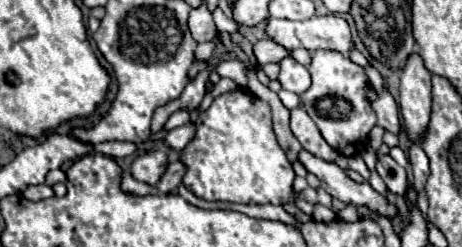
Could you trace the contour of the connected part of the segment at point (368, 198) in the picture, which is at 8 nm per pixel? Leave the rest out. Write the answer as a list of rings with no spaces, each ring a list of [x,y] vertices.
[[[300,151],[298,159],[306,165],[306,169],[310,173],[314,173],[320,179],[322,189],[326,189],[334,199],[340,199],[344,203],[364,205],[372,213],[382,215],[390,221],[398,217],[398,207],[394,203],[390,203],[384,195],[374,191],[368,181],[356,183],[336,163],[328,163],[324,159],[318,159],[308,151]]]

